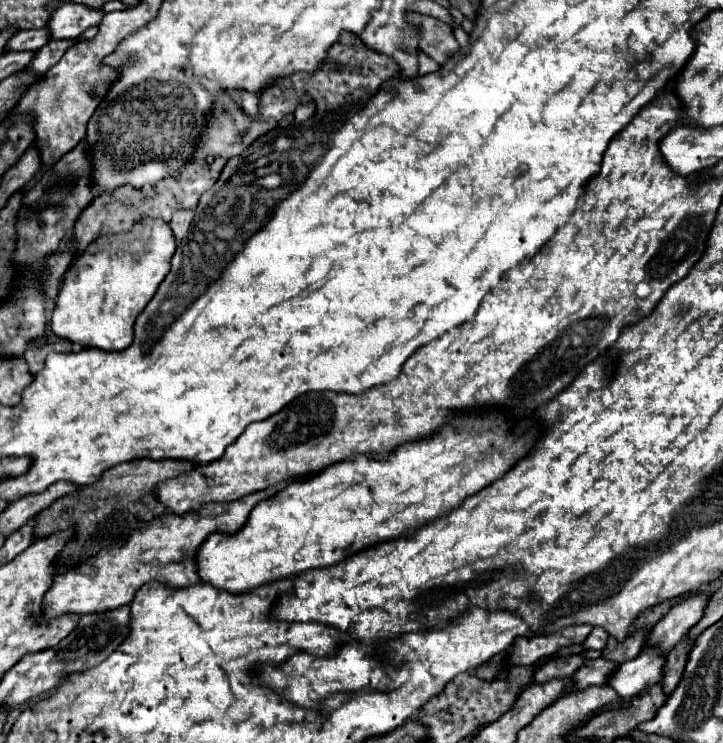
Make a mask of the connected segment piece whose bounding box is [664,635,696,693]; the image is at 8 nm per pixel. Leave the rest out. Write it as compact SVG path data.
M686 635L676 647L672 647L672 653L668 653L668 661L666 661L666 671L664 671L664 689L668 689L670 693L676 689L682 673L684 673L684 667L686 667L686 661L688 661L688 655L694 647L694 639L690 635Z

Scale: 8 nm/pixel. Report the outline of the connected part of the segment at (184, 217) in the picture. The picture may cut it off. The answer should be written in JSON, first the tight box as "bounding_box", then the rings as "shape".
{"bounding_box":[170,209,194,241],"shape":[[[180,209],[180,211],[174,213],[174,217],[170,221],[170,227],[172,227],[172,231],[174,231],[174,235],[176,235],[178,241],[182,241],[186,237],[192,217],[194,217],[194,213],[190,209]]]}

